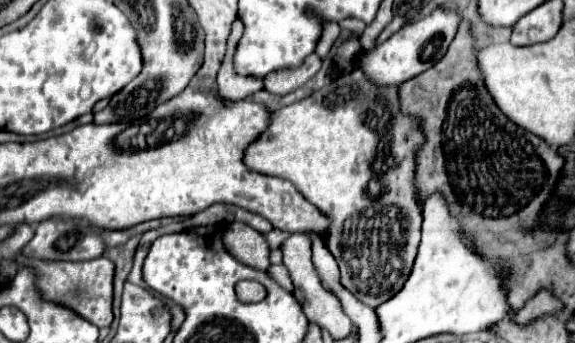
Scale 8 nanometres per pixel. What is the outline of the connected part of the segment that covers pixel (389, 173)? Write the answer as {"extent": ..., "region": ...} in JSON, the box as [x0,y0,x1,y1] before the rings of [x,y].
{"extent":[244,71,422,307],"region":[[[352,71],[336,77],[328,87],[322,87],[310,97],[272,111],[268,129],[246,147],[244,161],[250,171],[294,183],[294,187],[330,219],[328,229],[320,233],[320,237],[340,265],[344,287],[354,291],[362,303],[376,307],[402,287],[418,251],[422,209],[416,201],[412,177],[414,153],[420,143],[420,123],[400,115],[396,87],[378,89],[366,81],[362,71]]]}

